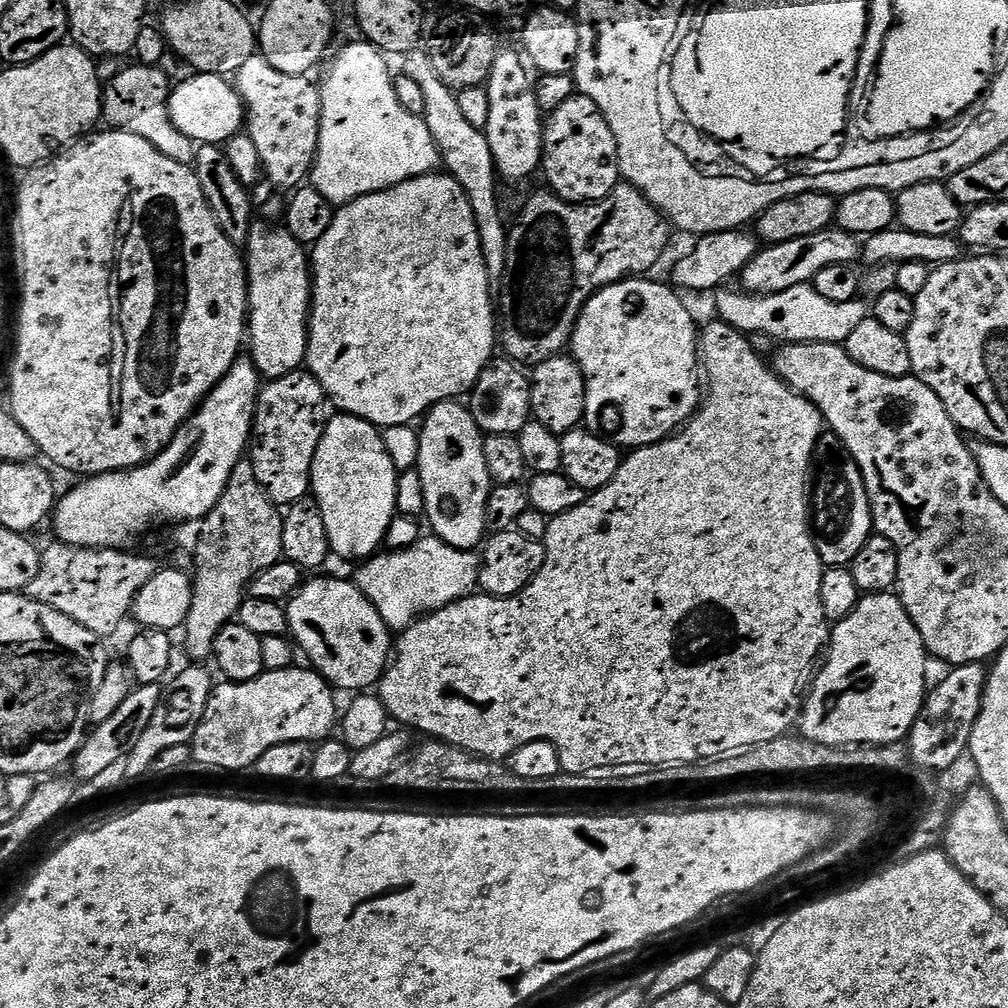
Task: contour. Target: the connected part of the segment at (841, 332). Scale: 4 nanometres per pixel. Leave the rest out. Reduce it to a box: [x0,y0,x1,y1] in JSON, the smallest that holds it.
[715,284,870,345]

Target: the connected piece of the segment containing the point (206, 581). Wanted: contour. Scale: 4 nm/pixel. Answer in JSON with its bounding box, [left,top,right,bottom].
[186,458,284,662]

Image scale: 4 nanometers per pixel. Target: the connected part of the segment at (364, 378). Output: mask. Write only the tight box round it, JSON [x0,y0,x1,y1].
[307,174,498,430]

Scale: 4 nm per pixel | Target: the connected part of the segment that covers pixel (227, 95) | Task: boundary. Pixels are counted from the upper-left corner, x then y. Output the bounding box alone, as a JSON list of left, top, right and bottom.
[168,72,246,145]

